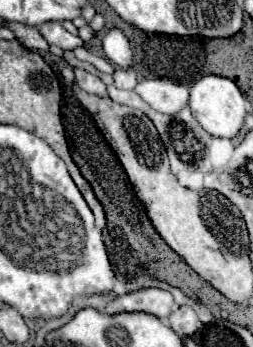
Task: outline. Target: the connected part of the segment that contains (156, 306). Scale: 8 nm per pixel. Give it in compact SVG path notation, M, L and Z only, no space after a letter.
M141 289L135 293L127 293L123 297L113 299L105 313L107 315L117 315L117 313L133 313L133 311L145 311L149 315L159 317L165 321L171 311L173 311L173 297L169 291L163 289Z

